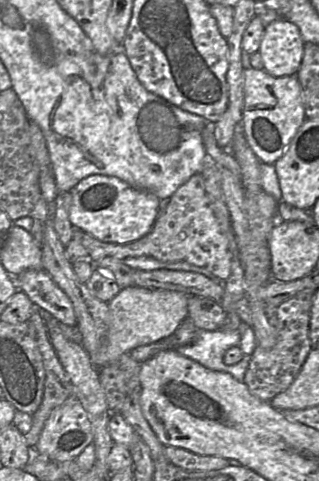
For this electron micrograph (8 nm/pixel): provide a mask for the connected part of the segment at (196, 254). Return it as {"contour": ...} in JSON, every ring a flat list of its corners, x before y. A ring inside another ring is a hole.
{"contour":[[202,173,194,174,163,203,151,231,139,240,129,244,106,243,79,229,74,229,73,238,88,250,91,262,105,257,124,260,128,257,147,256,162,262,185,261,208,269,220,280,227,280,231,274,230,242,211,207]]}

